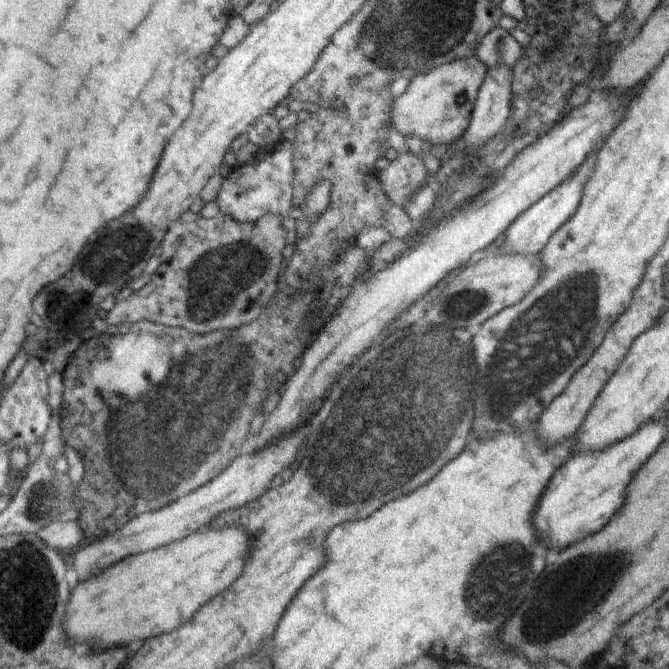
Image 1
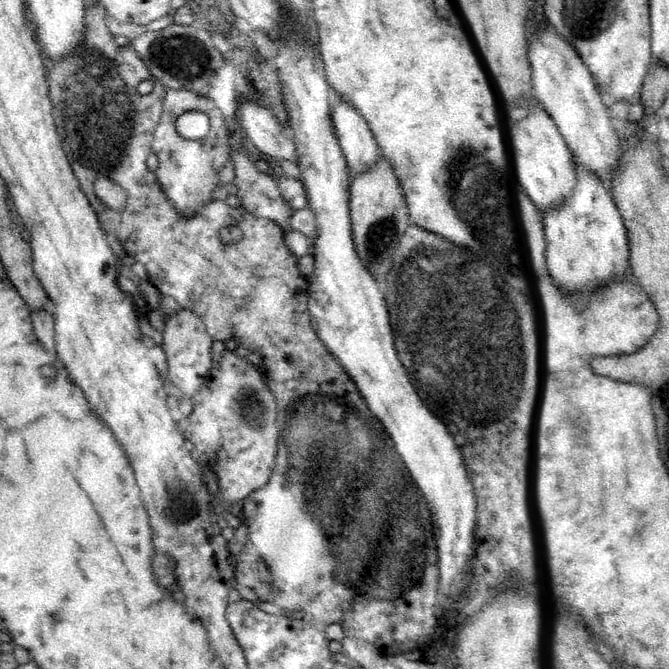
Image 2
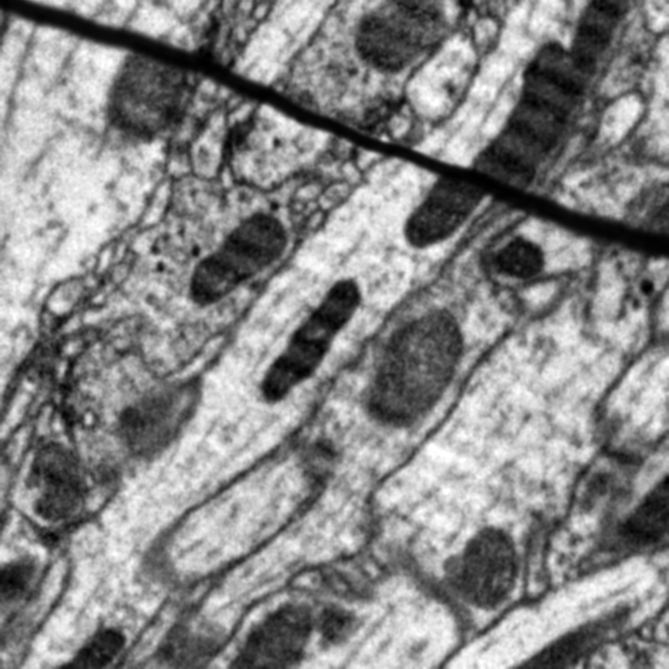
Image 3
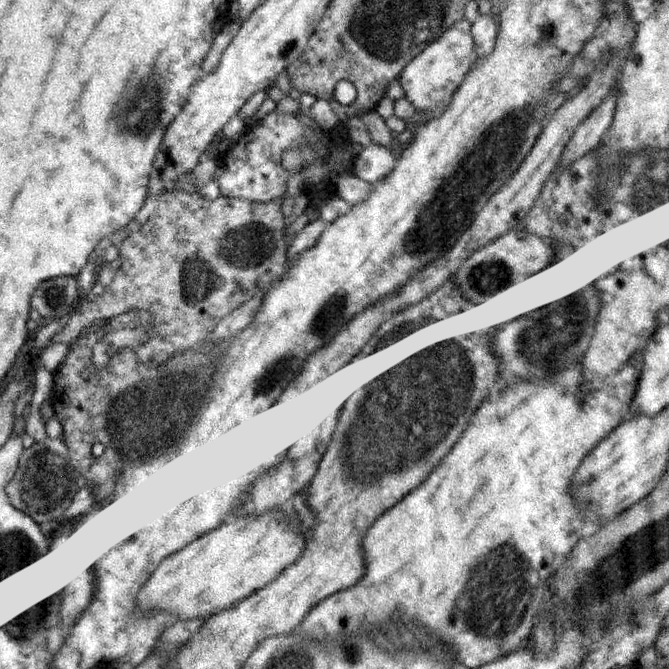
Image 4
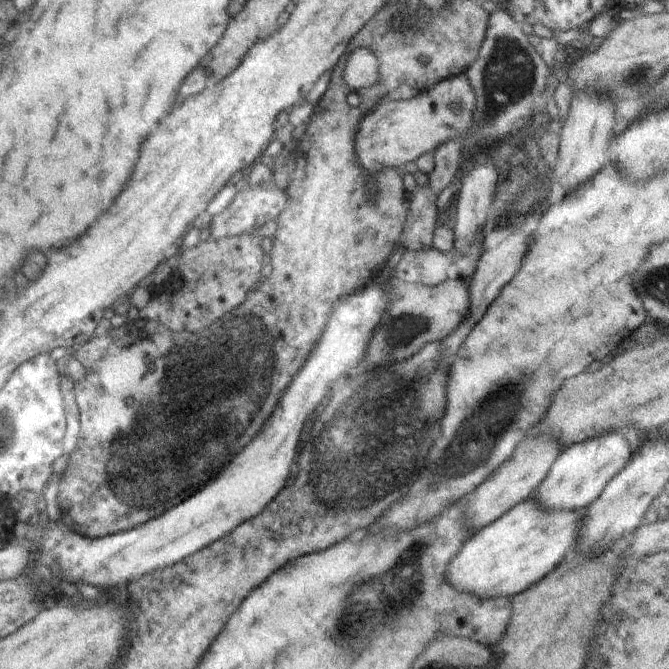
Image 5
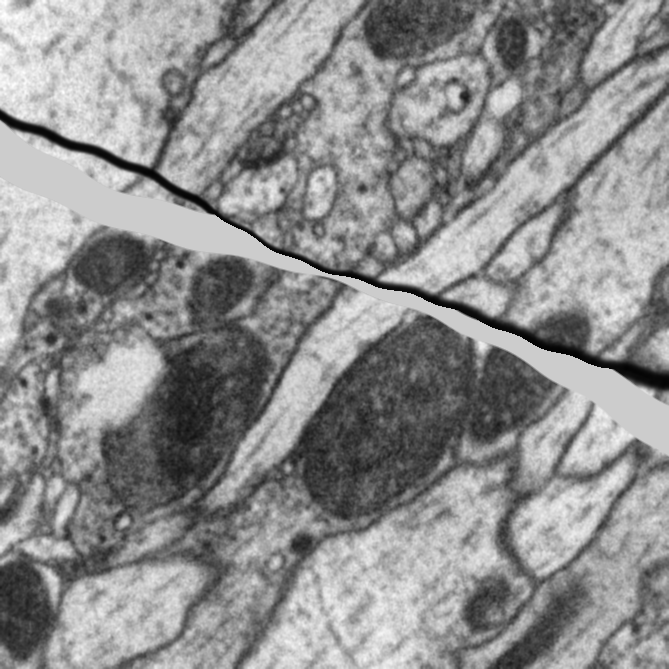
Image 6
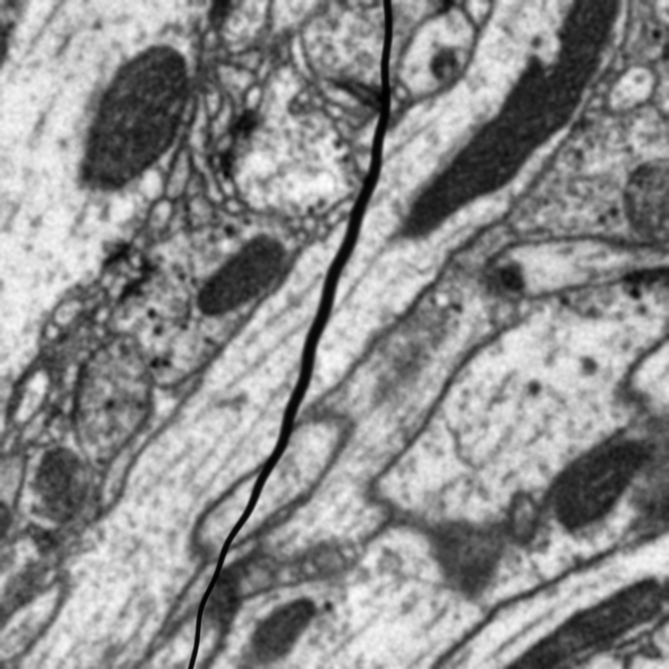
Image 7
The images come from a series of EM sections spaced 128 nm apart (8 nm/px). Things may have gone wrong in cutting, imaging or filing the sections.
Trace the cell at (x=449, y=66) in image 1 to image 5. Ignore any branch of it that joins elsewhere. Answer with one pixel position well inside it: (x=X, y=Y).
(x=397, y=131)

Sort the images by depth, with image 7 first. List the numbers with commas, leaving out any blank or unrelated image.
7, 3, 4, 1, 6, 2, 5

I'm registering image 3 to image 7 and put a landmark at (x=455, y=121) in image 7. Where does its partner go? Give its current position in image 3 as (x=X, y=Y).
(x=461, y=138)

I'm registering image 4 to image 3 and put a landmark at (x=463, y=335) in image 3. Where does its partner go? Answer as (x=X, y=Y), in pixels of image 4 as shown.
(x=462, y=359)

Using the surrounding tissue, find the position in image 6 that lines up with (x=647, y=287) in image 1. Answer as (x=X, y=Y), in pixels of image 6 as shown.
(x=643, y=297)

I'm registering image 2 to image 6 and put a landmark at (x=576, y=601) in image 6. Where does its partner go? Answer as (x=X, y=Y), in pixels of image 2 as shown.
(x=661, y=231)

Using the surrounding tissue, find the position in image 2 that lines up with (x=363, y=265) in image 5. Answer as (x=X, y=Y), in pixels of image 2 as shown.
(x=297, y=276)

